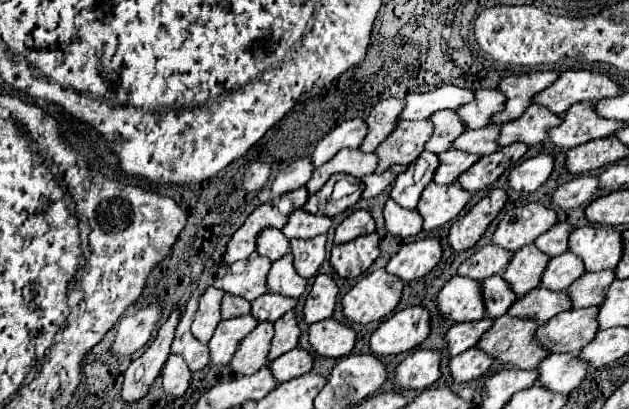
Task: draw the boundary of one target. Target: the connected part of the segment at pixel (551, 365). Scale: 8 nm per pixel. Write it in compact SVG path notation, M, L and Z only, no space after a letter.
M551 353L539 365L539 383L553 393L571 393L587 377L589 363L581 361L579 355Z

